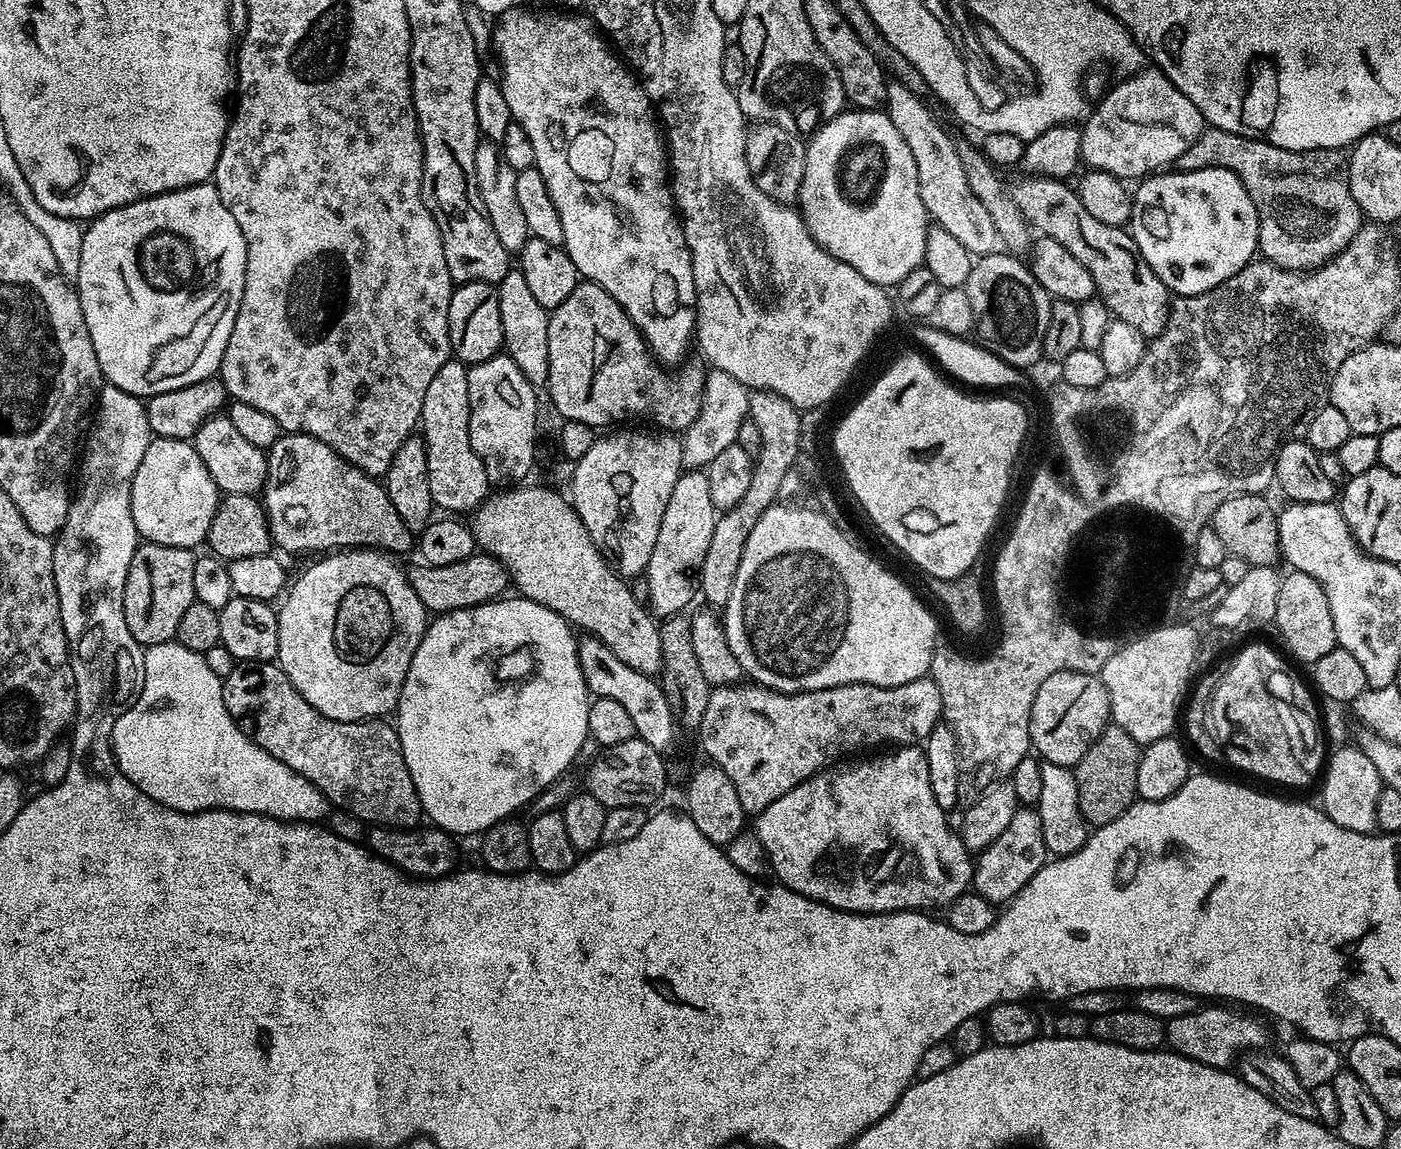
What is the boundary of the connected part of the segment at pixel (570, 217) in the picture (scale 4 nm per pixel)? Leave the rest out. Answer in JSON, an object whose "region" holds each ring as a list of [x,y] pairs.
{"region":[[[521,6],[499,13],[497,20],[500,21],[496,24],[496,52],[500,55],[500,72],[504,77],[499,77],[498,83],[505,94],[506,105],[509,107],[513,121],[520,124],[522,130],[526,130],[526,138],[530,138],[530,146],[534,146],[536,159],[534,167],[542,174],[546,182],[546,190],[558,210],[558,218],[562,218],[564,235],[562,247],[574,262],[577,273],[585,281],[602,286],[602,290],[606,290],[606,294],[610,294],[610,298],[614,298],[614,302],[618,302],[618,306],[626,310],[630,322],[634,322],[634,326],[648,345],[649,352],[661,365],[683,365],[688,347],[690,349],[693,347],[696,330],[694,266],[690,258],[690,250],[686,246],[683,223],[678,219],[676,201],[672,199],[670,160],[666,155],[666,144],[662,139],[661,129],[658,127],[657,113],[654,111],[652,101],[644,93],[643,84],[630,71],[629,65],[613,51],[609,41],[598,31],[597,25],[587,15],[559,11],[535,12],[532,8]]]}

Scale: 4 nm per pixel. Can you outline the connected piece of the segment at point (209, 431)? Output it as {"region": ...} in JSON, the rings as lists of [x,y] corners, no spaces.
{"region":[[[228,415],[210,416],[196,432],[194,443],[198,458],[202,458],[202,466],[210,470],[210,478],[214,478],[221,493],[229,496],[250,496],[263,489],[264,479],[268,477],[268,458],[265,449],[246,442],[246,438],[242,438],[242,433],[230,423]]]}

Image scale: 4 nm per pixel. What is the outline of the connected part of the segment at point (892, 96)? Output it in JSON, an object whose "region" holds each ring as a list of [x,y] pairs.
{"region":[[[897,80],[885,85],[884,104],[888,117],[902,135],[918,167],[919,197],[928,210],[929,217],[962,243],[969,255],[988,255],[997,249],[999,238],[990,215],[972,194],[967,184],[964,167],[955,141],[938,124],[929,108],[920,100],[921,95],[907,90]]]}

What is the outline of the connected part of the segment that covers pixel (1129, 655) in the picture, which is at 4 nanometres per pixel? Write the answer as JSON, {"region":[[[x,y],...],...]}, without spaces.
{"region":[[[1164,622],[1111,653],[1100,669],[1098,677],[1109,694],[1111,723],[1126,730],[1136,744],[1153,744],[1177,731],[1176,715],[1181,715],[1182,701],[1193,679],[1192,667],[1198,664],[1200,637],[1188,624]]]}

